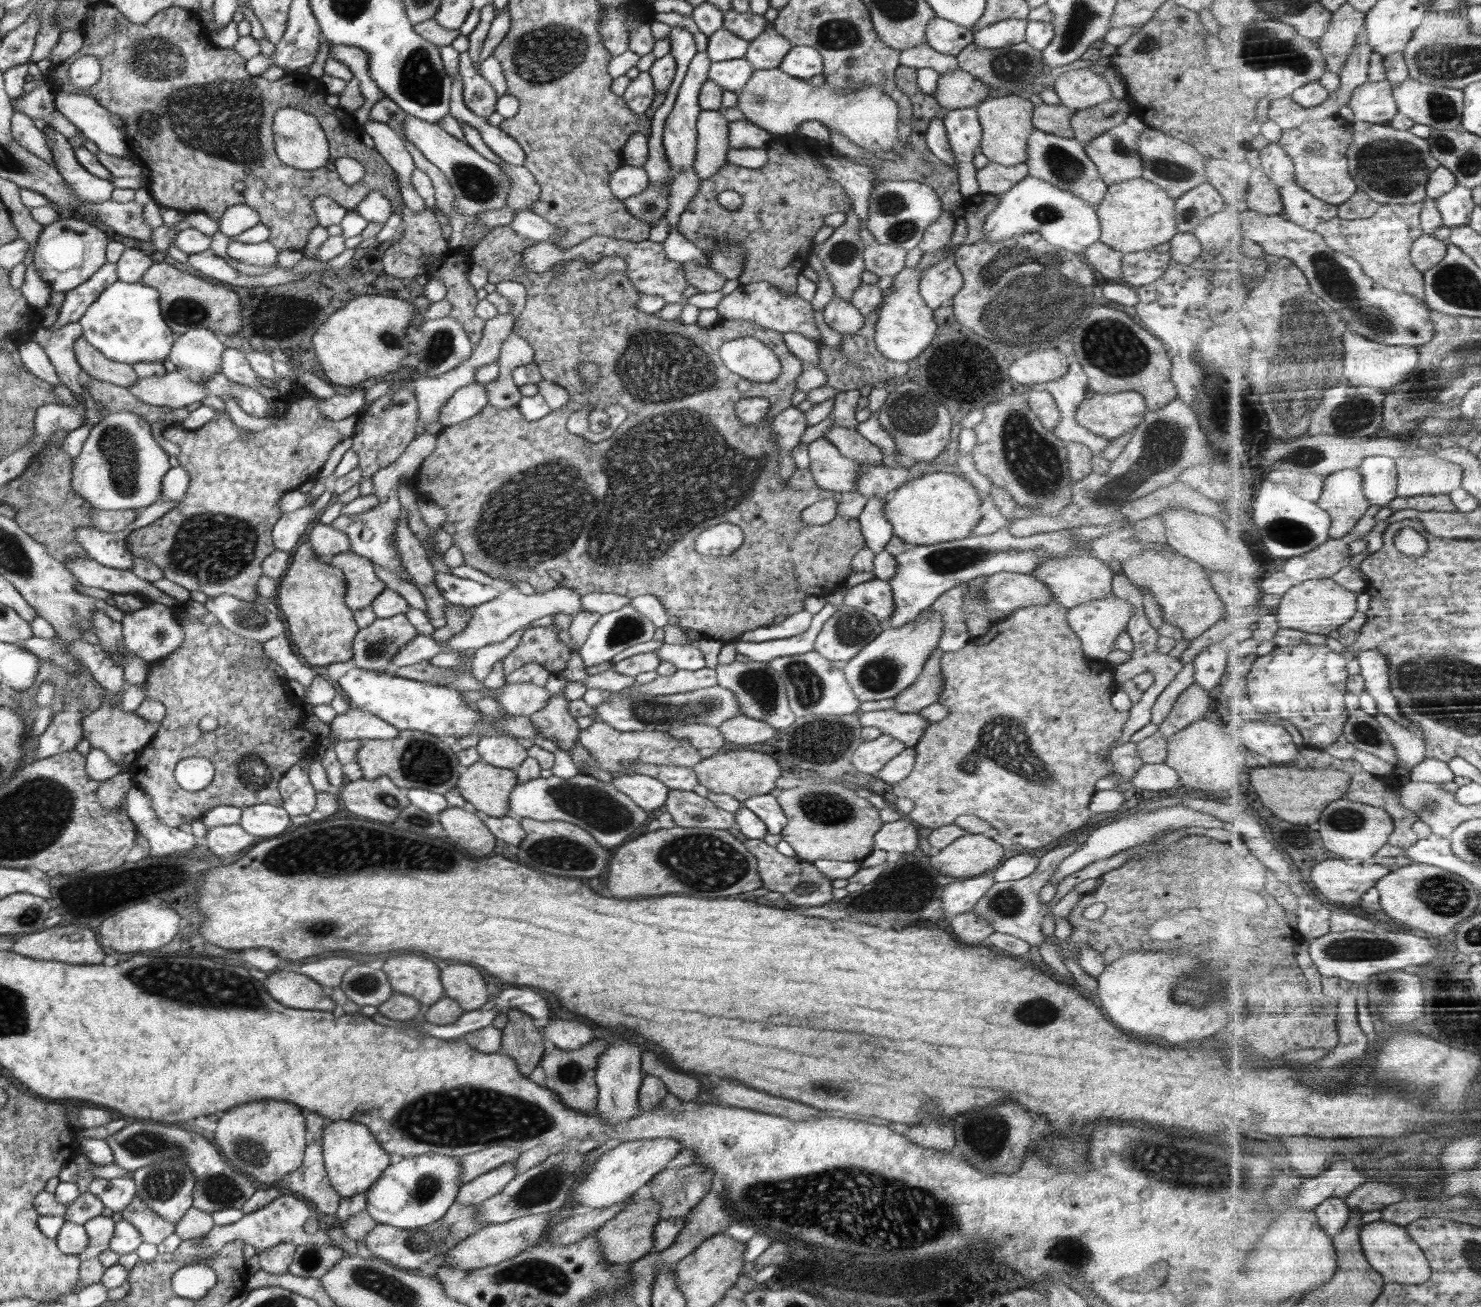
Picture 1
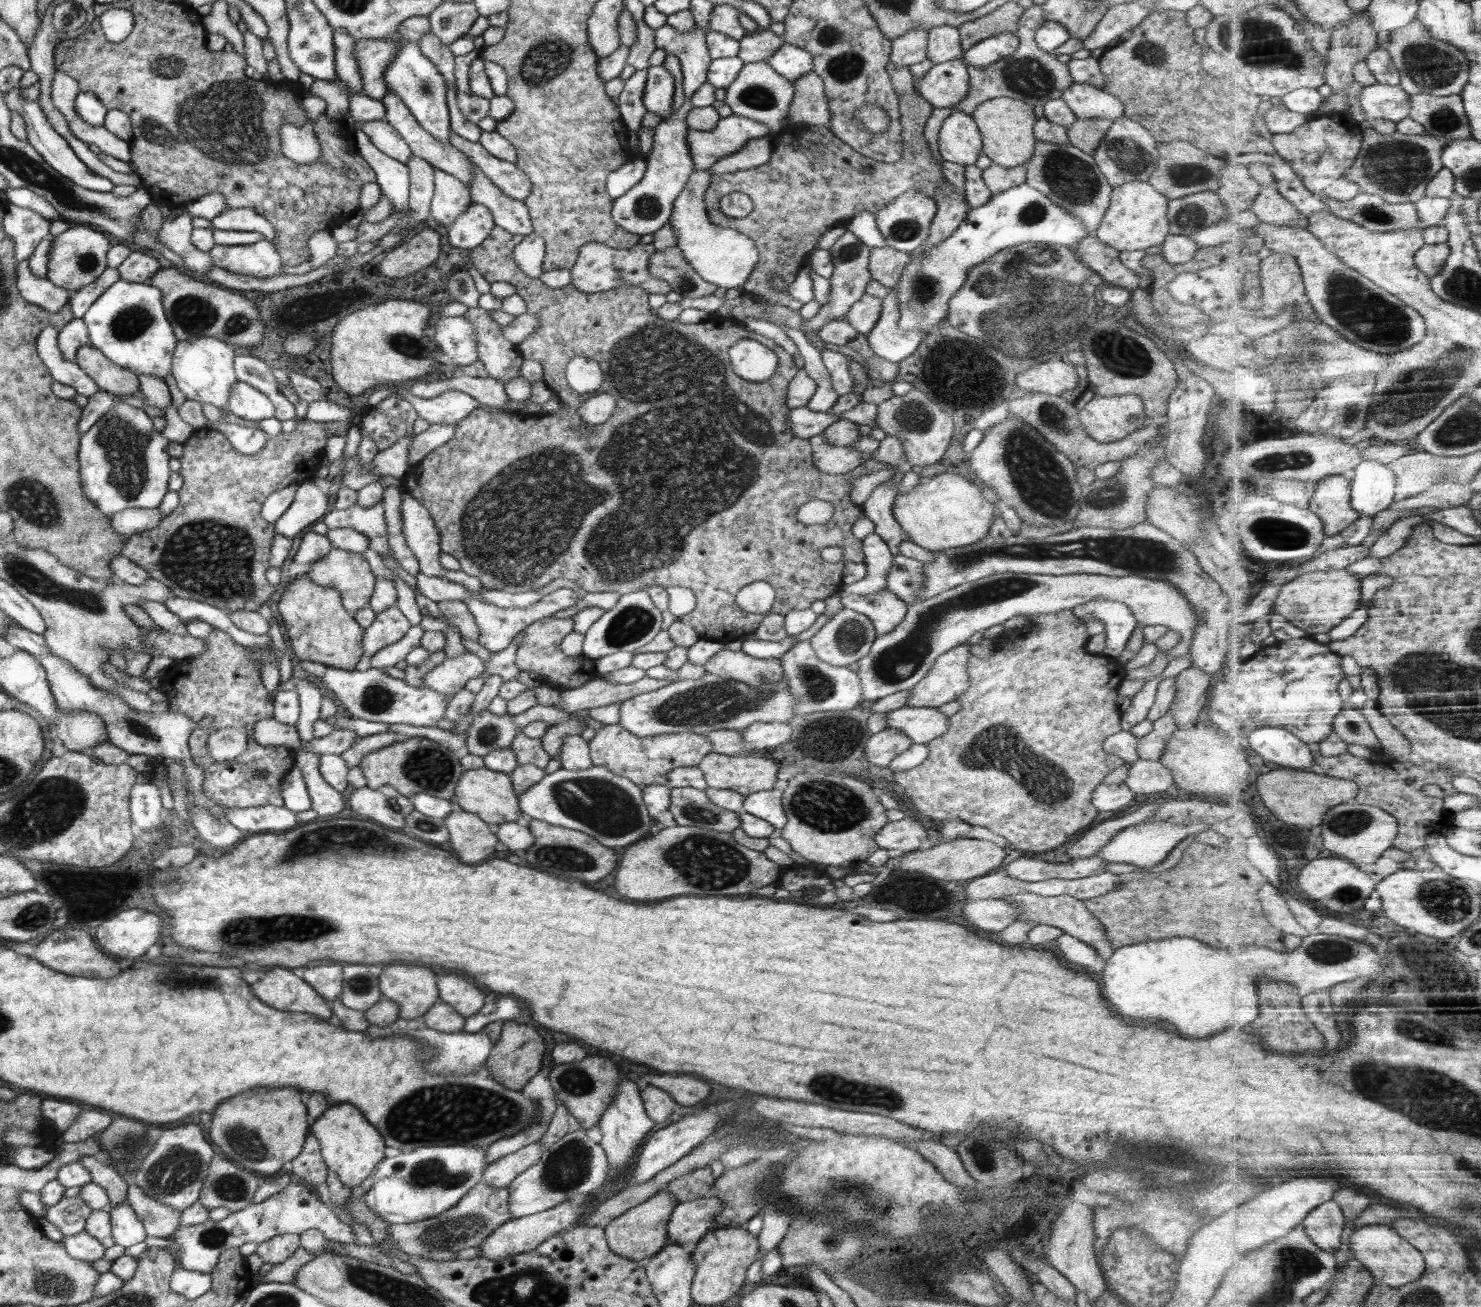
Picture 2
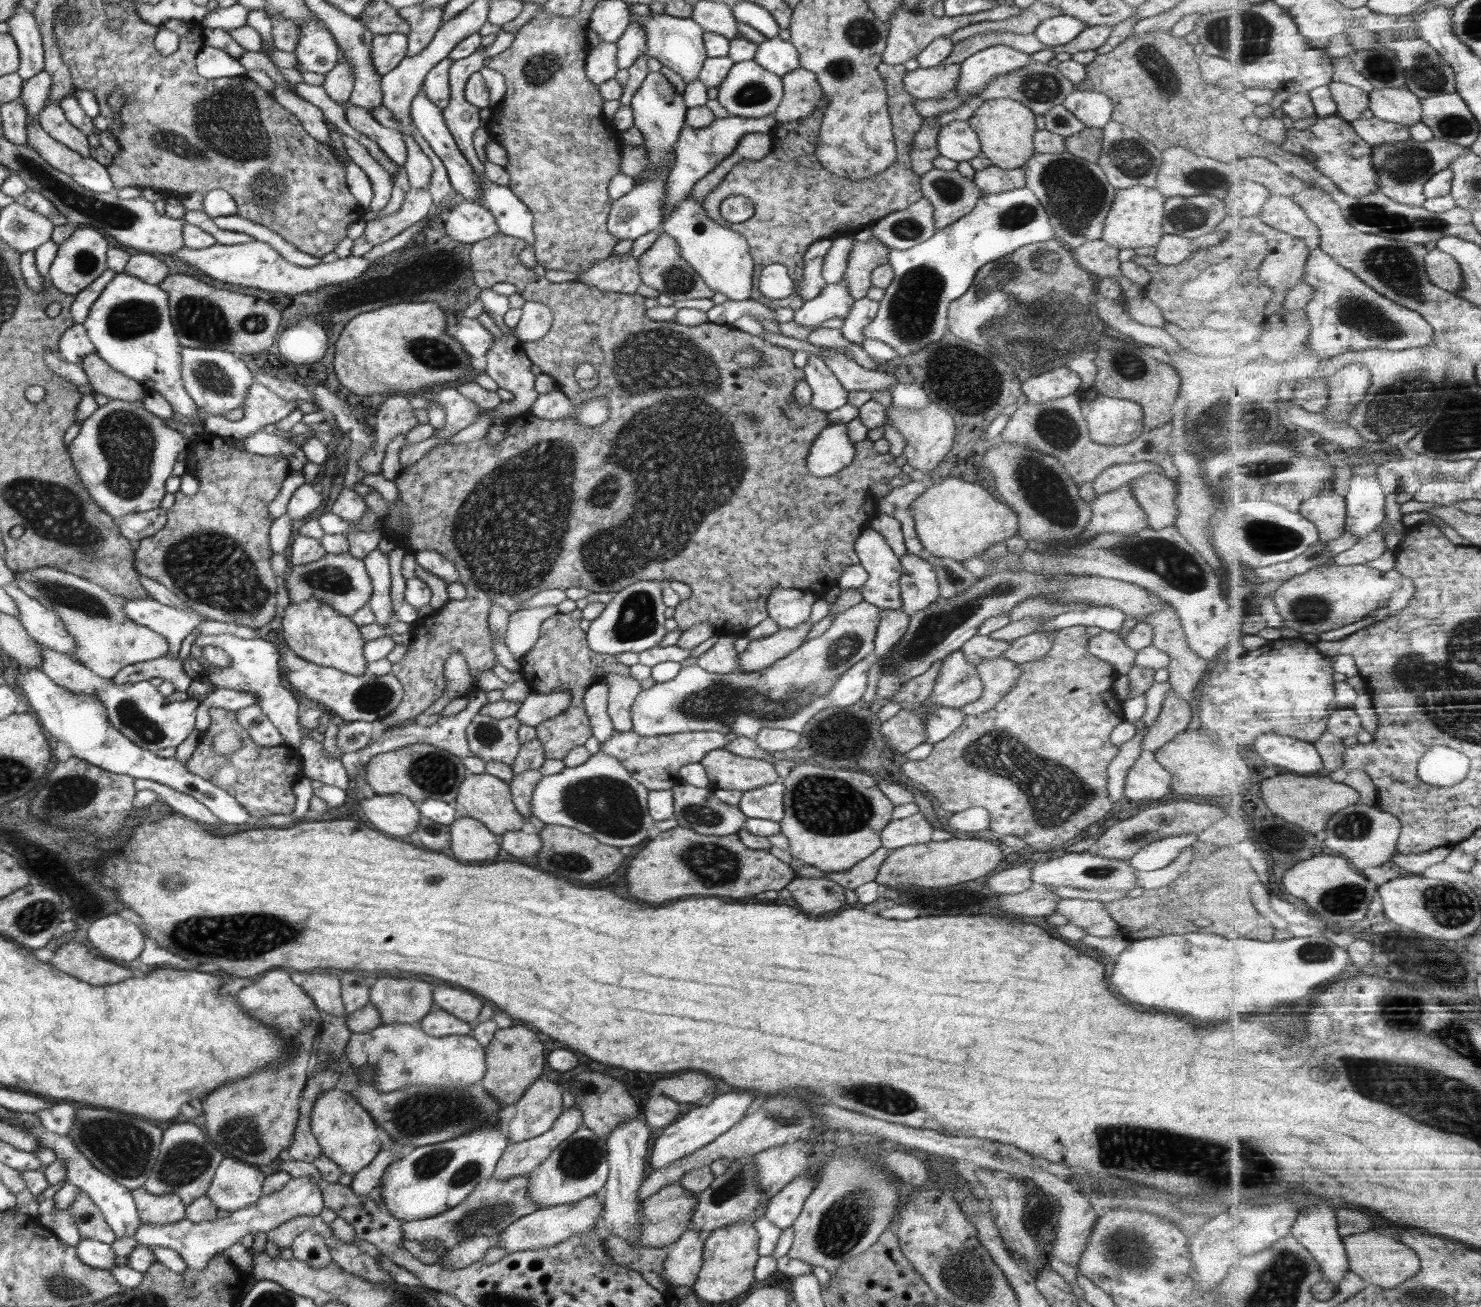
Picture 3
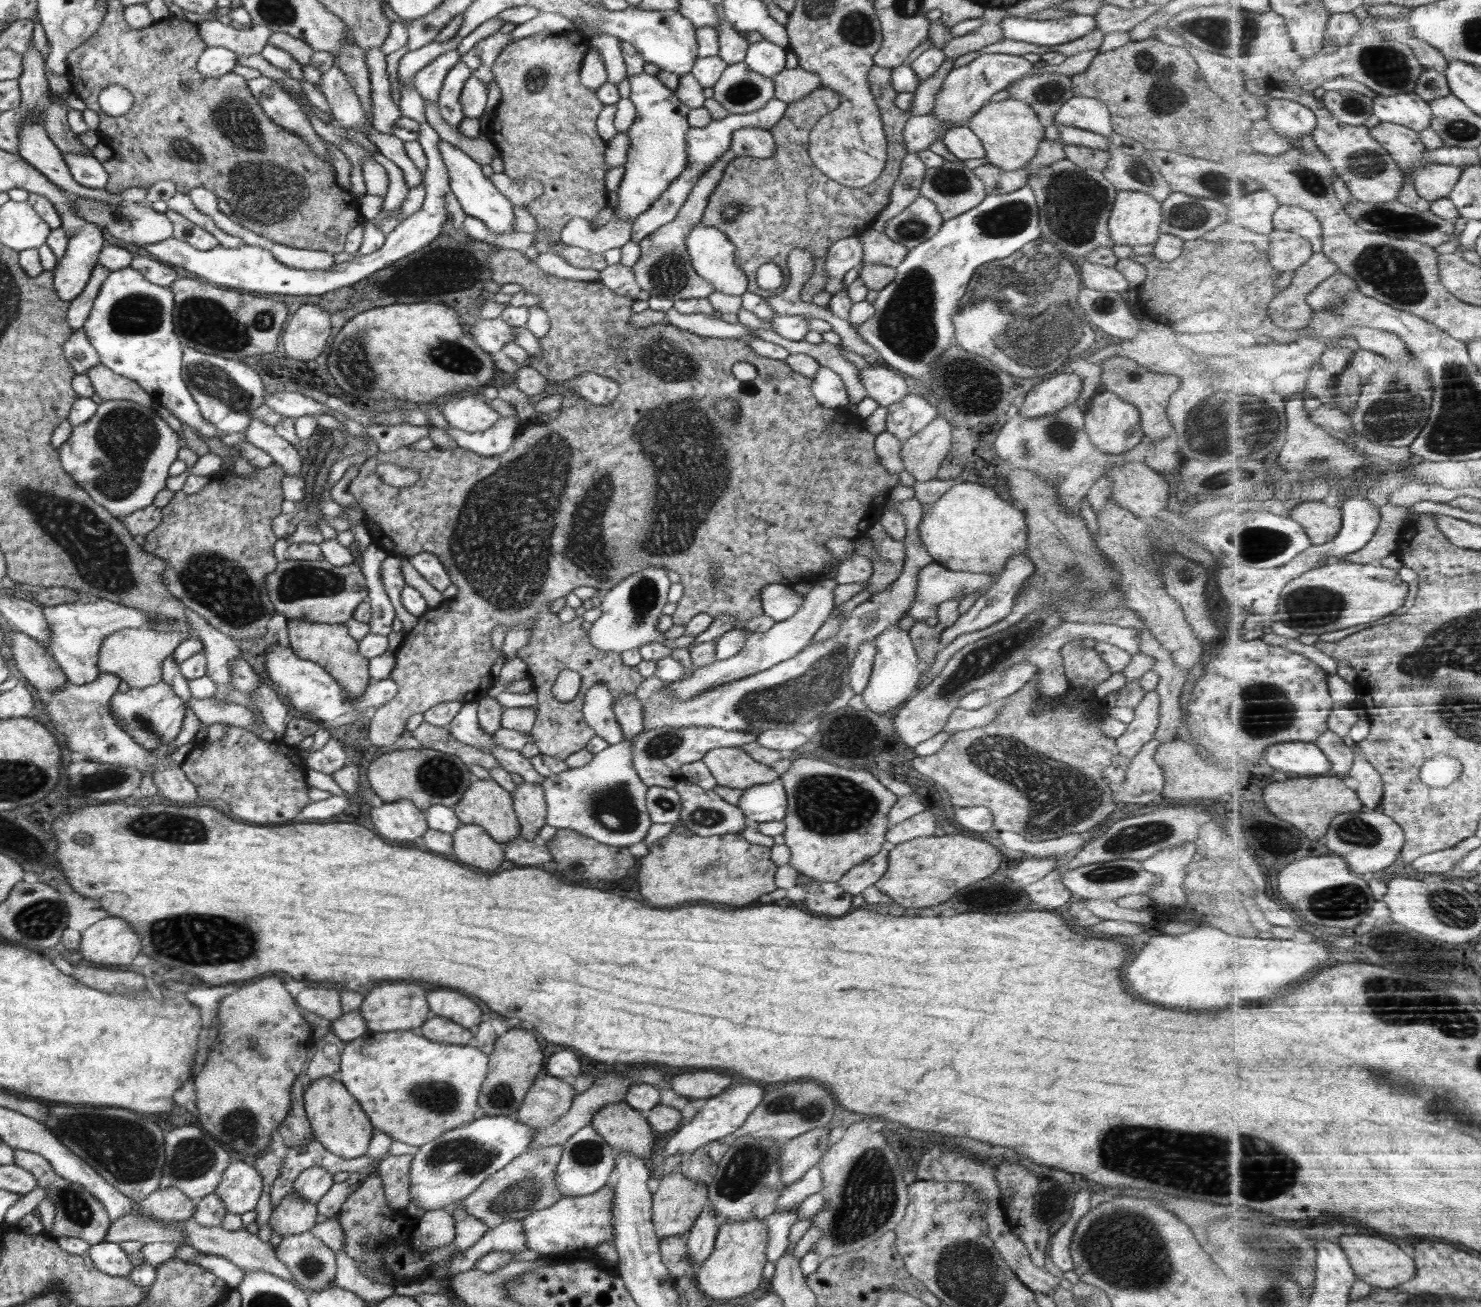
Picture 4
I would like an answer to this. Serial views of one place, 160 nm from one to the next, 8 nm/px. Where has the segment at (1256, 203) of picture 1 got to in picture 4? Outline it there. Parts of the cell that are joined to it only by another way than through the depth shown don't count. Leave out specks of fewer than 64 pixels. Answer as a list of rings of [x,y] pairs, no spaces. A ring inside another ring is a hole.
[[[1282,205],[1277,210],[1274,222],[1280,230],[1299,232],[1304,238],[1312,241],[1316,253],[1323,252],[1324,227],[1314,211],[1295,205]]]

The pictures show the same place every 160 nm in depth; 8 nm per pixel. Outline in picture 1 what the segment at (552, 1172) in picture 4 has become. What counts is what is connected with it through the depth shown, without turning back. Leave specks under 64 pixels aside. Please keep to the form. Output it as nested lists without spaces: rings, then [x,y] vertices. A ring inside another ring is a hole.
[[[454,1200],[446,1214],[430,1224],[415,1229],[399,1229],[387,1224],[378,1223],[366,1237],[366,1246],[379,1260],[386,1261],[400,1269],[415,1269],[421,1267],[434,1256],[447,1254],[459,1242],[474,1234],[480,1227],[479,1220],[475,1217],[479,1205],[461,1205]]]

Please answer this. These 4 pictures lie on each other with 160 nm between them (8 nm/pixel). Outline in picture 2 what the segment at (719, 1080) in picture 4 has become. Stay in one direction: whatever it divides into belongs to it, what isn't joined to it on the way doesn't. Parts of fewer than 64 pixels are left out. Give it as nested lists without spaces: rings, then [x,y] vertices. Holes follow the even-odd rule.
[[[648,1074],[637,1082],[642,1090],[648,1085],[667,1092],[680,1105],[692,1106],[710,1094],[710,1086],[692,1076],[654,1076]]]

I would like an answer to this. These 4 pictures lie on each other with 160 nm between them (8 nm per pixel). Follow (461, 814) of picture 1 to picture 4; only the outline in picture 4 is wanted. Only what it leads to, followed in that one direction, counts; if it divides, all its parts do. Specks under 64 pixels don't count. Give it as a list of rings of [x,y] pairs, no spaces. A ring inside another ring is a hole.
[[[461,823],[452,836],[454,858],[458,858],[459,863],[468,868],[480,872],[494,872],[505,860],[504,845],[492,840],[492,837],[481,826]]]

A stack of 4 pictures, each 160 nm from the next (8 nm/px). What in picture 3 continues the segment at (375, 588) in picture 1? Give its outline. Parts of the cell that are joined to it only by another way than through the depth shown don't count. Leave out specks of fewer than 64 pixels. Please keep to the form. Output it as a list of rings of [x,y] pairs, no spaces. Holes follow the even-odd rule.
[[[349,552],[326,553],[316,562],[294,566],[292,572],[282,578],[280,587],[281,590],[287,591],[292,604],[315,598],[329,604],[338,614],[346,617],[351,617],[360,610],[373,593],[371,578],[368,576],[363,559],[356,558]]]

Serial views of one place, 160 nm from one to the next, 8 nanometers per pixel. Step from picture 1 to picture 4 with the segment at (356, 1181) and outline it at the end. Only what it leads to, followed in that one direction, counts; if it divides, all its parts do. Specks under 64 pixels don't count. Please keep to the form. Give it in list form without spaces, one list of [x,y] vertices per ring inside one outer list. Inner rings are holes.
[[[334,1077],[317,1078],[303,1092],[304,1108],[313,1130],[313,1135],[324,1149],[344,1159],[360,1158],[368,1152],[368,1145],[374,1133],[368,1115],[360,1103]]]

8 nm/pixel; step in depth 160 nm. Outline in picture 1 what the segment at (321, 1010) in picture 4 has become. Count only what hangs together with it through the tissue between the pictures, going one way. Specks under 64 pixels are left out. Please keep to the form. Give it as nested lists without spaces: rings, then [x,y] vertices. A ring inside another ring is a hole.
[[[332,956],[332,958],[322,958],[318,962],[310,964],[296,964],[296,962],[286,962],[282,960],[278,964],[280,970],[290,970],[300,974],[305,974],[315,980],[320,986],[341,986],[341,980],[346,970],[351,966],[361,965],[358,960],[352,958]]]

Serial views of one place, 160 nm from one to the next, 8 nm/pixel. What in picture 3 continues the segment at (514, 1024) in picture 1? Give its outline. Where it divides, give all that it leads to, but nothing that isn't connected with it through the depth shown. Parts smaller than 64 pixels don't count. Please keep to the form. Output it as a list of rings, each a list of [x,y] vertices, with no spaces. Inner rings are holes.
[[[524,1025],[498,1028],[490,1044],[485,1046],[485,1061],[487,1069],[479,1083],[486,1092],[506,1106],[516,1102],[542,1074],[544,1045],[536,1033],[524,1028]]]

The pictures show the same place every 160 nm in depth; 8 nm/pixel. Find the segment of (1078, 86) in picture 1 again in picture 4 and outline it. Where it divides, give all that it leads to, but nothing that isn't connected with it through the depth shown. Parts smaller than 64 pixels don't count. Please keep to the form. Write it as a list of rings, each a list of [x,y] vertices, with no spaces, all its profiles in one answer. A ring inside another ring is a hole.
[[[1073,96],[1055,114],[1055,122],[1075,126],[1104,137],[1113,133],[1108,107],[1097,98]]]

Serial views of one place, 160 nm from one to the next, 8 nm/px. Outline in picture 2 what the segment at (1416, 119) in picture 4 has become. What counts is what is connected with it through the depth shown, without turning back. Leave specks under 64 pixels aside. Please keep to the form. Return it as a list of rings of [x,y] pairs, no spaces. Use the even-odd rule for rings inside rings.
[[[1378,83],[1365,86],[1360,104],[1370,119],[1388,119],[1397,123],[1411,116],[1411,94],[1402,86]]]

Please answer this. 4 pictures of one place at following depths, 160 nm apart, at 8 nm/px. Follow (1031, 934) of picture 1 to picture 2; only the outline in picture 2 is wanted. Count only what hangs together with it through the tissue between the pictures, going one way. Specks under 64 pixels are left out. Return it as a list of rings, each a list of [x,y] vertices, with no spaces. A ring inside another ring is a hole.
[[[1148,804],[1124,817],[1100,822],[1091,826],[1074,844],[1069,844],[1066,850],[1070,859],[1090,858],[1100,852],[1120,830],[1137,825],[1148,820]],[[1020,893],[1019,898],[1014,895],[1008,895],[1002,897],[1002,899],[1016,908],[1018,915],[1016,915],[1014,922],[1035,922],[1036,924],[1049,924],[1060,928],[1060,930],[1070,934],[1070,936],[1074,936],[1080,942],[1092,946],[1098,952],[1098,956],[1104,960],[1108,960],[1115,952],[1114,948],[1110,946],[1110,942],[1108,942],[1109,938],[1107,937],[1105,926],[1084,908],[1083,900],[1078,900],[1068,895],[1044,897],[1040,895],[1033,896],[1030,893]]]

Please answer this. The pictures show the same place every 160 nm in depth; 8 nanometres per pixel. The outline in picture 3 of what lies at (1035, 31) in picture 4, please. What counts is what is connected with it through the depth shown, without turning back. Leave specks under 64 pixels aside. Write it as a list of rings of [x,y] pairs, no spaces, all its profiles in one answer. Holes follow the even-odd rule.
[[[1062,14],[1040,21],[1033,35],[1038,46],[1051,49],[1052,46],[1072,42],[1084,27],[1085,24],[1080,19]]]

